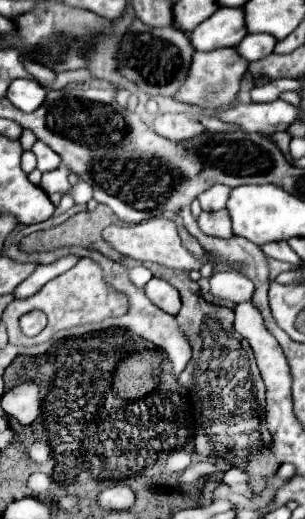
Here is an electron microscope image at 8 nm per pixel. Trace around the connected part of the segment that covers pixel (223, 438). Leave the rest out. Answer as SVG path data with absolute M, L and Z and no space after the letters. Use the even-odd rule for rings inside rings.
M160 264L146 266L154 276L168 280L182 296L182 308L176 316L178 330L188 338L192 356L186 368L178 374L178 382L190 392L194 402L198 432L194 450L200 456L218 456L228 464L238 466L248 474L252 492L262 492L280 464L270 452L270 430L266 428L266 398L264 382L254 360L250 344L234 330L234 310L228 306L206 302L200 294L198 282L188 272L172 270Z

